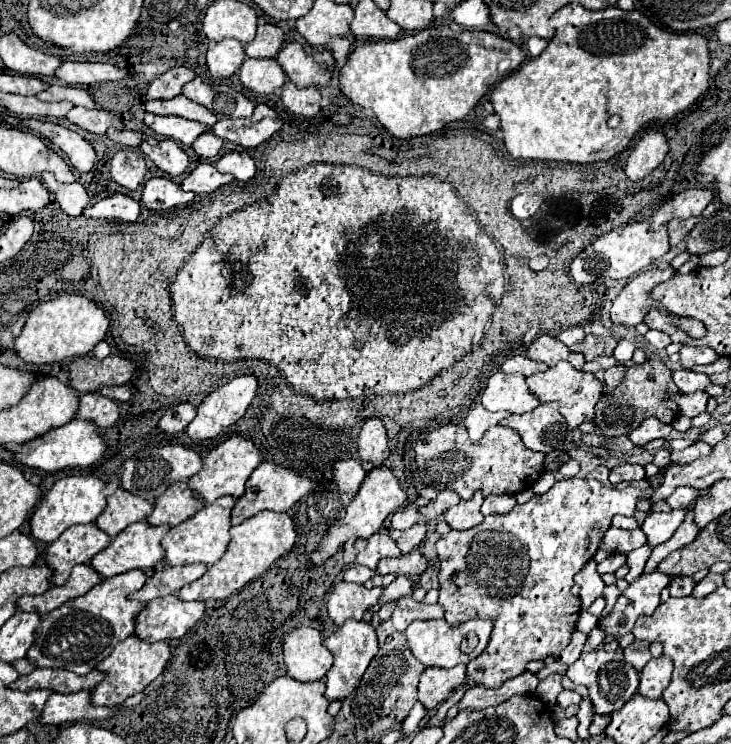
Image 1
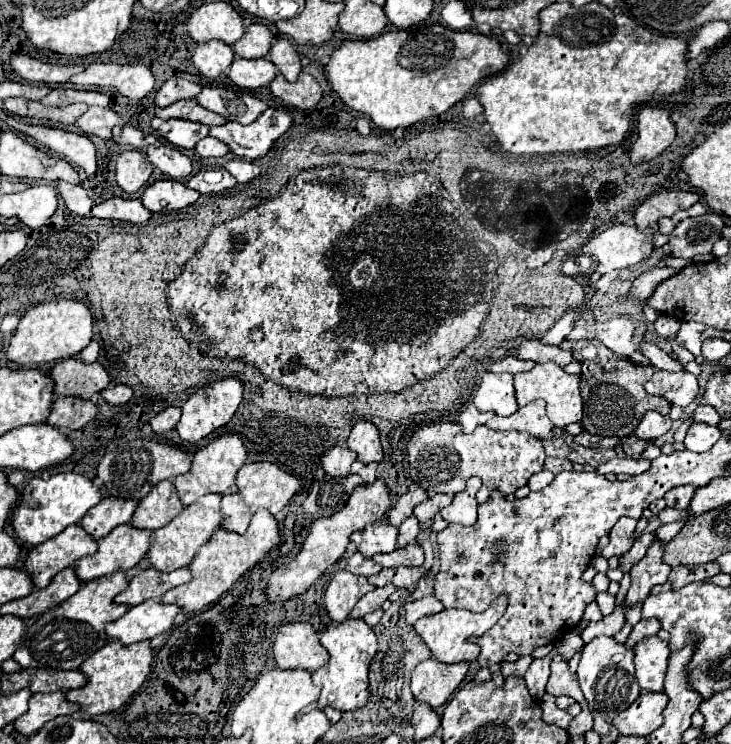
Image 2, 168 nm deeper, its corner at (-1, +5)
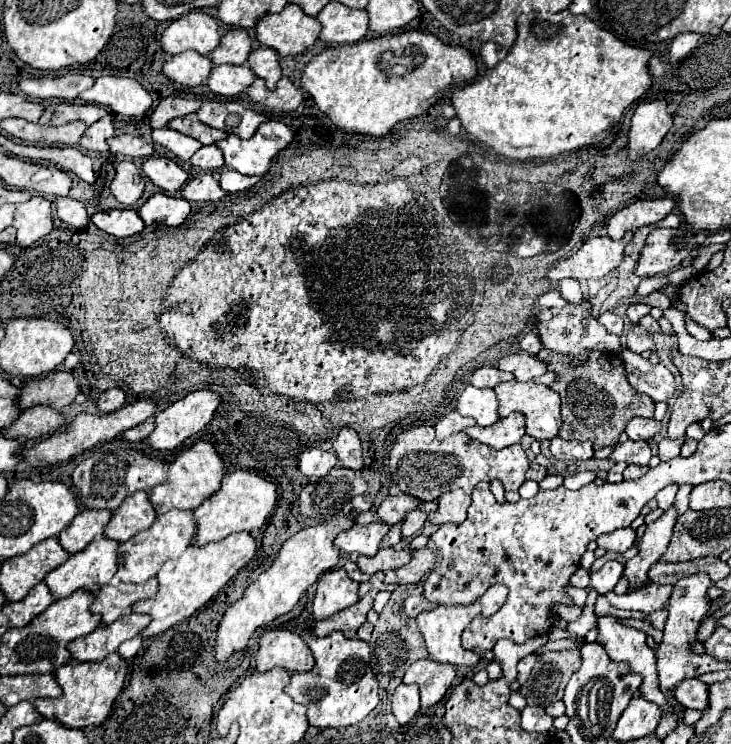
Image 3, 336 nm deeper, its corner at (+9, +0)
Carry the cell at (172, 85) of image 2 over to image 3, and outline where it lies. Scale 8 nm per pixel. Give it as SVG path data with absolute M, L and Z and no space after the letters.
M168 96L152 112L150 126L152 128L164 128L170 120L200 110L200 104L202 104L200 100L186 100L186 98L178 98L178 96Z

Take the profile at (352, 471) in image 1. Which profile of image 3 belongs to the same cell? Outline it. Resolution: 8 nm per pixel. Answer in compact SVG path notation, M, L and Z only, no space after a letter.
M312 448L298 456L298 470L308 478L322 478L336 466L336 462L338 458L334 452Z

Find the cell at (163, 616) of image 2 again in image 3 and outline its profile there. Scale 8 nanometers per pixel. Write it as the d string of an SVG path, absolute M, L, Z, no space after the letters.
M130 612L130 614L124 614L122 618L118 618L116 622L108 624L108 626L98 626L92 634L88 634L88 636L84 636L84 638L76 638L76 640L72 640L72 642L68 644L68 652L72 654L70 660L74 660L74 662L100 662L100 660L104 660L110 652L116 652L118 646L120 646L124 640L134 638L144 626L148 626L148 622L150 622L150 618L148 618L146 614L134 614L134 612Z

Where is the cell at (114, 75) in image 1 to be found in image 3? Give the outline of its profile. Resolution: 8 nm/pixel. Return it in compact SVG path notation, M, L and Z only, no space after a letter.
M102 76L96 84L80 94L82 104L108 106L120 116L142 116L152 108L150 94L132 78Z

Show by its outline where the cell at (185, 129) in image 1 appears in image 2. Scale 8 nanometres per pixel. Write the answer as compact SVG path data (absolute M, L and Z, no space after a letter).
M158 117L152 119L152 129L158 137L168 139L172 145L182 149L194 149L194 145L210 131L208 125L198 125L196 121L162 121Z

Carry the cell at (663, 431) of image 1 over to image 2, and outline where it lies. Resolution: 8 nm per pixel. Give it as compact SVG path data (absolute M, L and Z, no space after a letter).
M648 411L648 413L642 417L640 425L636 427L634 435L640 437L640 439L656 439L656 437L664 435L670 427L672 427L670 417L664 417L664 415L660 415L658 411Z

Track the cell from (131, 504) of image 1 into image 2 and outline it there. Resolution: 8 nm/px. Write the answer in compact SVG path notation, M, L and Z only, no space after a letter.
M104 497L96 507L92 507L86 517L80 521L86 533L94 539L106 537L114 527L122 523L130 523L138 501L132 499L118 499L118 497Z

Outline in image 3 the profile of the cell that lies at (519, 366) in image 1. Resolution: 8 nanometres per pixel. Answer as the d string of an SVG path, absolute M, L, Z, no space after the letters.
M482 366L472 374L470 384L476 388L494 388L496 384L508 382L508 380L512 380L510 372L502 372L502 370L492 368L492 366Z

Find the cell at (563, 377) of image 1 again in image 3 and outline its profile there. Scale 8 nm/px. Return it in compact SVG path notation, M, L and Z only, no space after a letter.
M502 382L500 386L494 388L496 398L498 398L498 414L500 418L506 418L510 412L520 412L526 418L526 434L536 438L536 440L552 440L562 424L560 418L560 398L554 390L550 390L548 386L536 384L536 382Z

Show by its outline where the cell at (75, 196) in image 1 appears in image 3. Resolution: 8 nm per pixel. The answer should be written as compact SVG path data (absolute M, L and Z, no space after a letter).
M58 196L56 198L56 212L58 212L58 218L62 222L70 224L76 230L84 230L90 222L86 208L78 200L72 200L72 198L60 198Z

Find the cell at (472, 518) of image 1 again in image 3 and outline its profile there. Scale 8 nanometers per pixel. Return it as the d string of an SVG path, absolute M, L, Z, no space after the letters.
M452 490L438 498L438 508L428 516L430 524L448 524L448 522L464 522L466 510L470 506L470 496L464 490Z

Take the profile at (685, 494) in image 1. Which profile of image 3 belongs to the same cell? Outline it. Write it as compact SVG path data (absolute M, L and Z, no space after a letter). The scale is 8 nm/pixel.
M668 484L664 490L660 490L660 494L656 494L658 506L660 506L662 510L668 510L668 508L674 504L676 492L678 492L678 486L676 486L676 484Z

